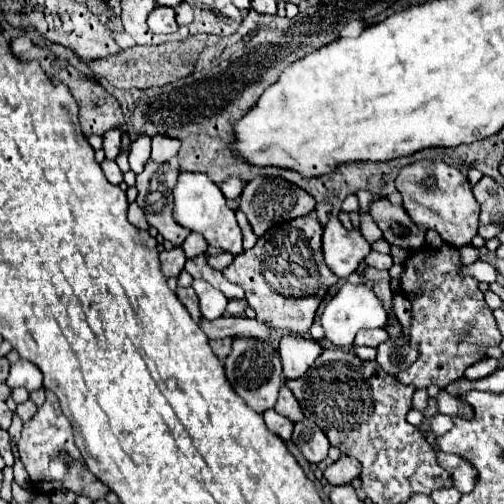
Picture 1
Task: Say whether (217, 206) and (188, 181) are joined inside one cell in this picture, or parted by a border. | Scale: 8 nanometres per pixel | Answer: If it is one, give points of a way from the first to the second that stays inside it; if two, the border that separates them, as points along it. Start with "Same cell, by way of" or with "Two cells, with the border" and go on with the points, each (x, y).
Same cell, by way of (204, 190)

